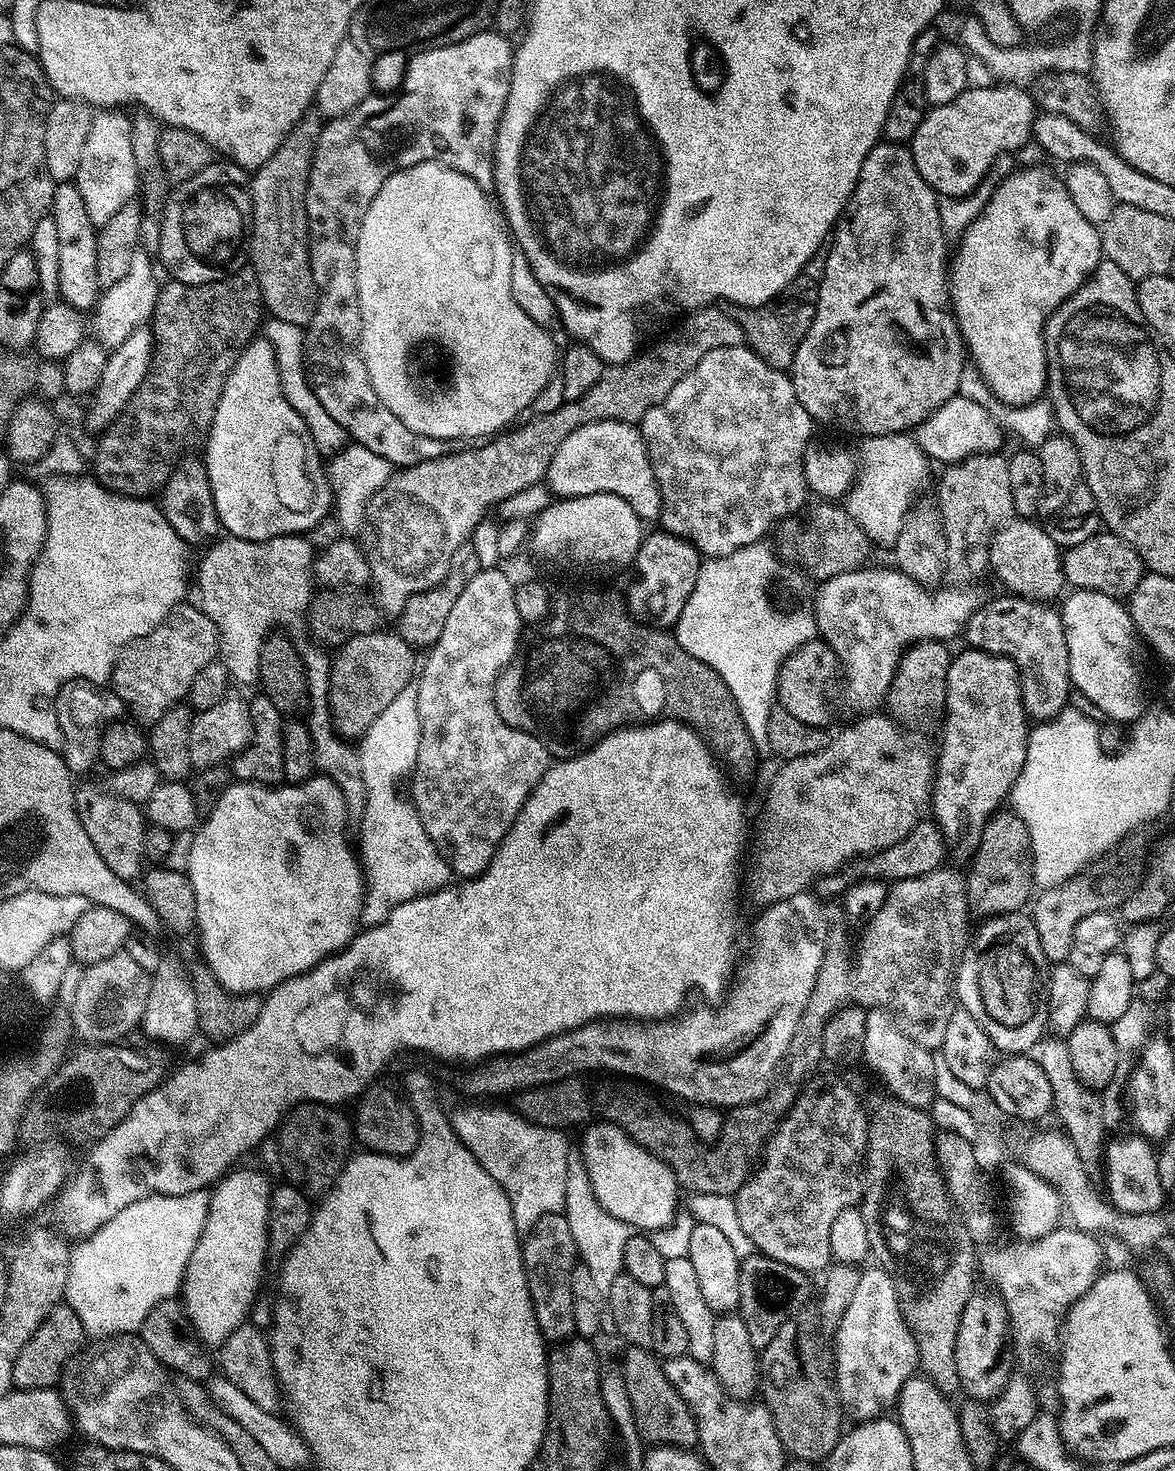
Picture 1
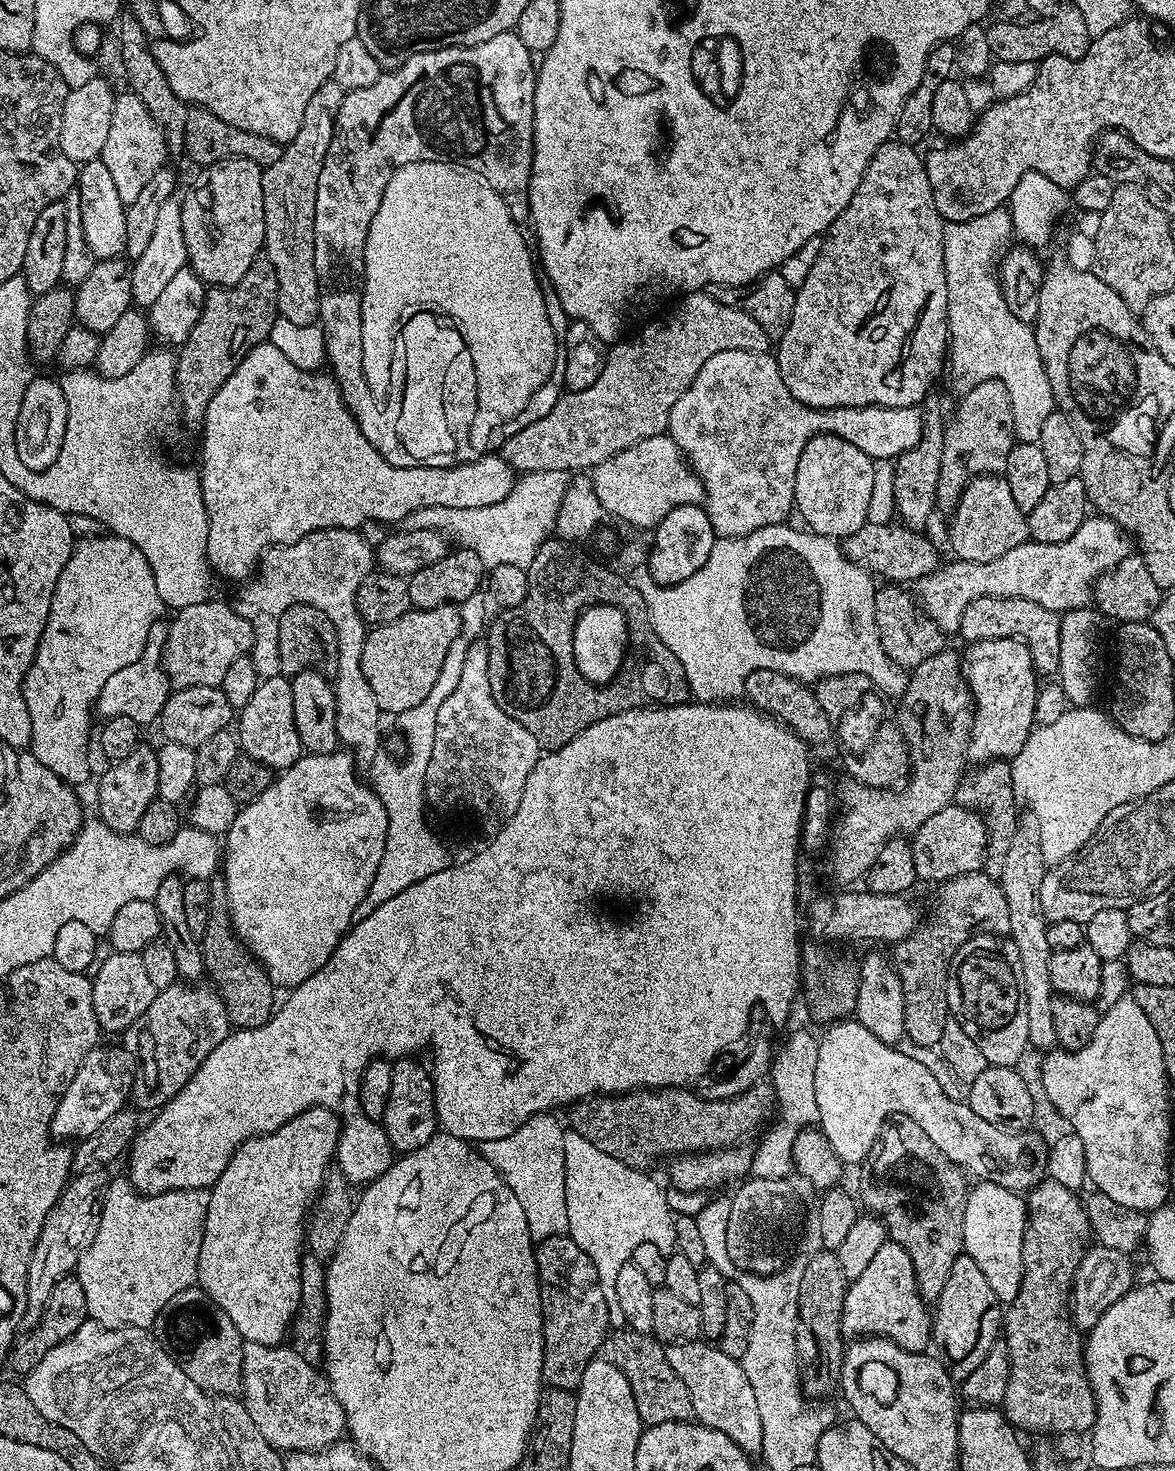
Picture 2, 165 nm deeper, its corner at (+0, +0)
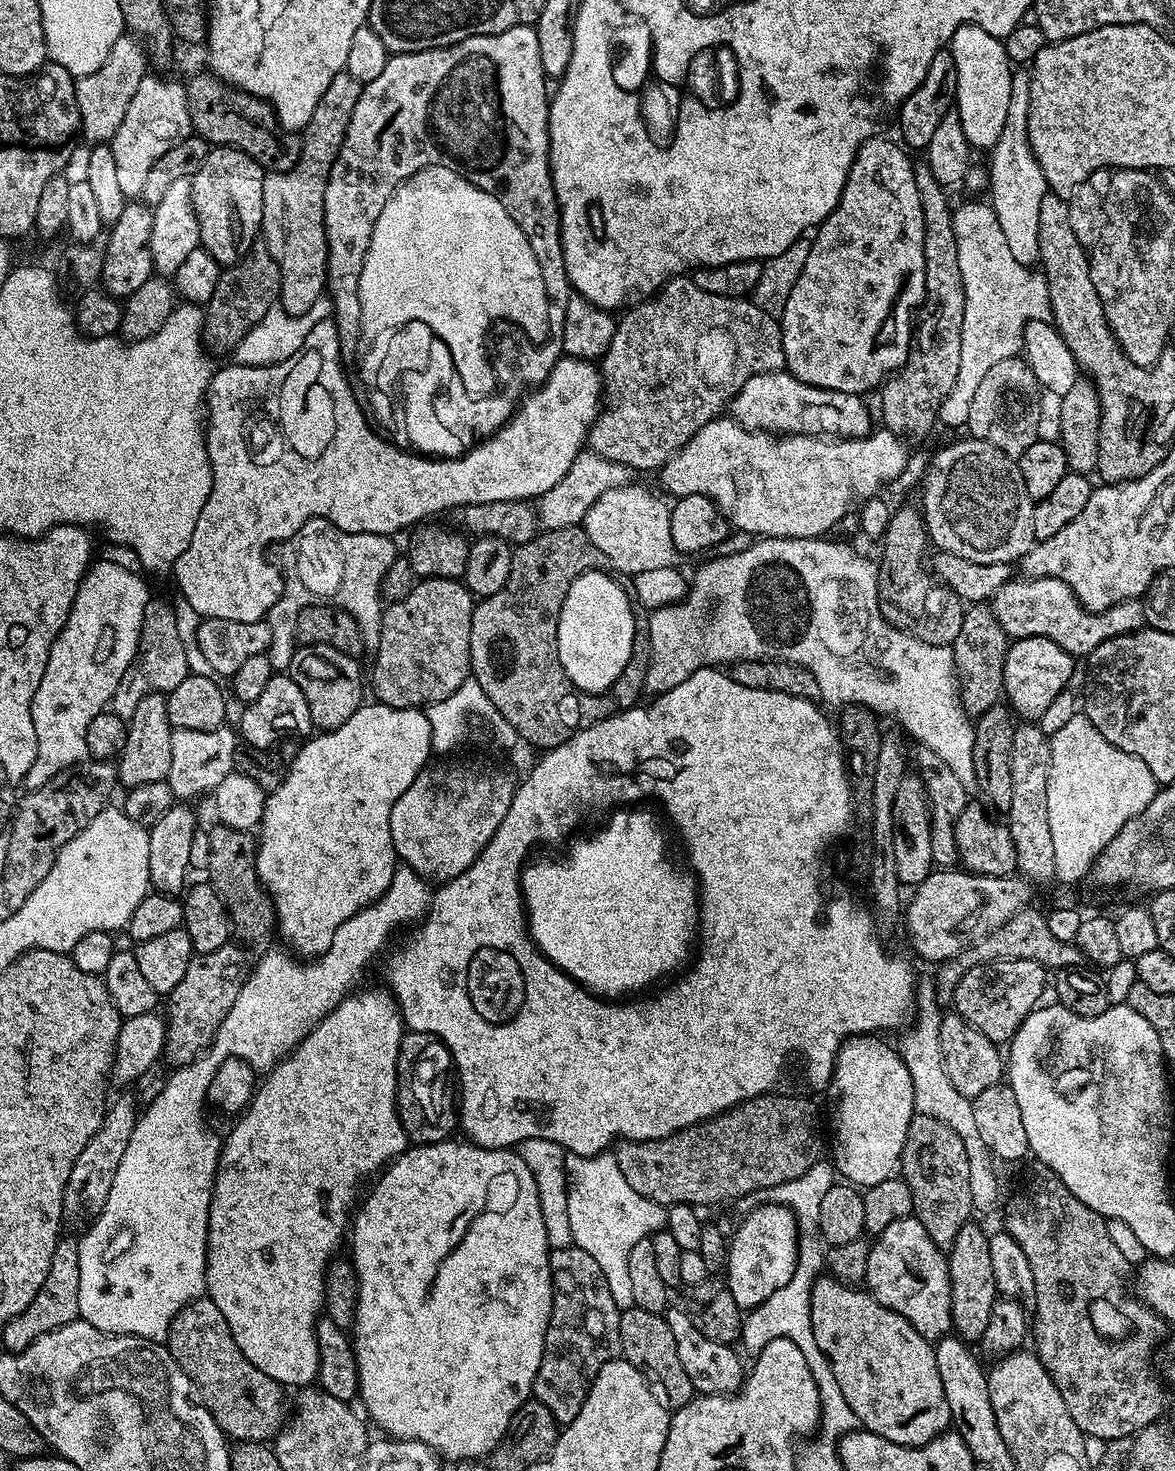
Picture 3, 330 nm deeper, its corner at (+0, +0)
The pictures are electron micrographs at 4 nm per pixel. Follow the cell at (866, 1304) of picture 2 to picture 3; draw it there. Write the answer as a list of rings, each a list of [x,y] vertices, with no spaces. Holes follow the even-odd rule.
[[[915,1215],[903,1216],[898,1222],[890,1222],[890,1226],[886,1226],[886,1230],[882,1230],[871,1241],[864,1284],[878,1303],[894,1310],[894,1314],[902,1314],[902,1318],[906,1318],[906,1322],[910,1322],[910,1326],[914,1326],[914,1330],[922,1334],[922,1338],[935,1342],[953,1331],[948,1258],[945,1249],[936,1245],[930,1234],[926,1234],[926,1226],[922,1226],[922,1222]]]

